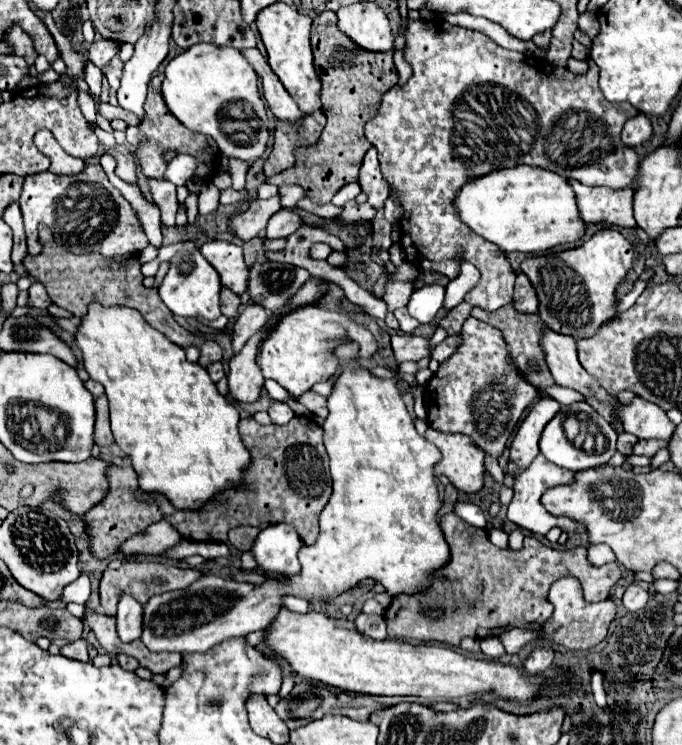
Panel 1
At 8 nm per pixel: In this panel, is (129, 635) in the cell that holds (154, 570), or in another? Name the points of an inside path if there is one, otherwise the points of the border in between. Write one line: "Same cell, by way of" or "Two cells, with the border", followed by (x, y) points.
Two cells, with the border (115, 615), (118, 602), (122, 596), (130, 595), (143, 605)

